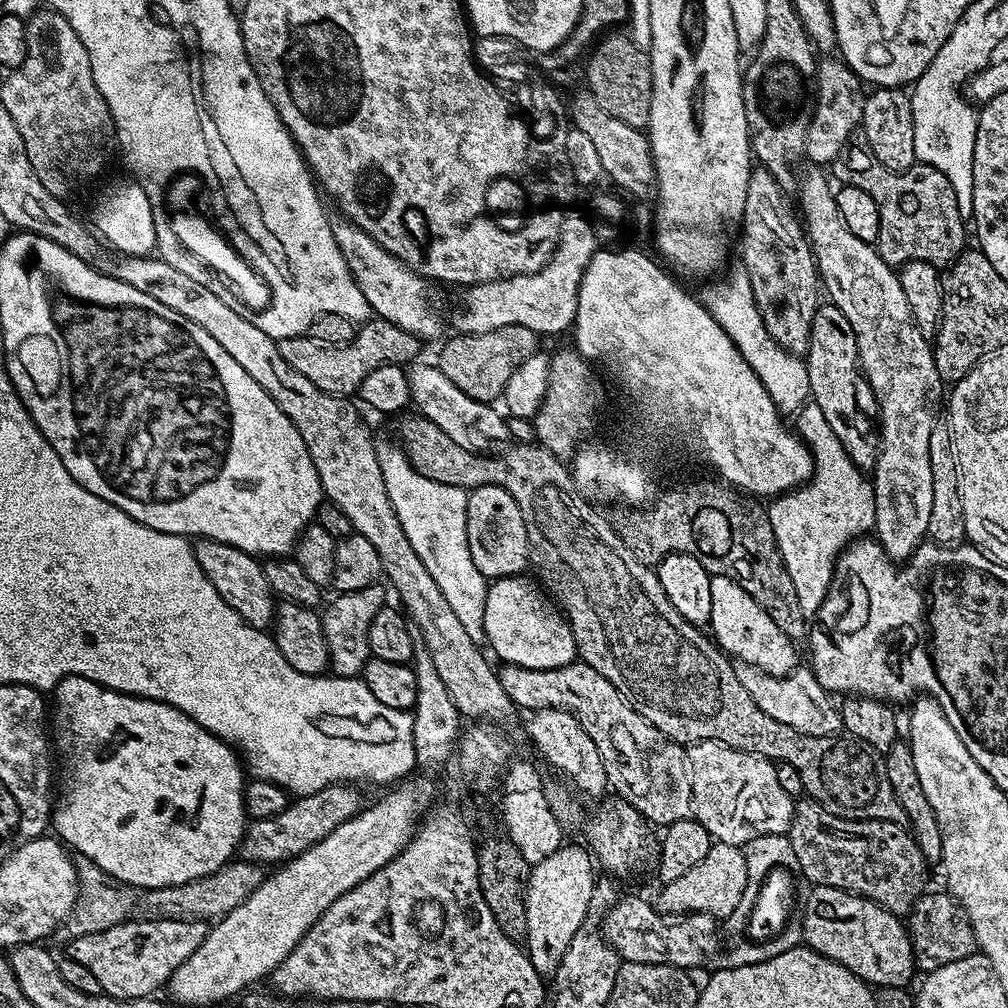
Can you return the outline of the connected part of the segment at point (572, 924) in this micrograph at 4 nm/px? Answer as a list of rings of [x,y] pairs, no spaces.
[[[565,845],[544,862],[533,867],[527,890],[526,950],[531,958],[531,969],[545,978],[554,978],[566,956],[574,935],[582,928],[589,913],[596,889],[596,866],[591,853]]]

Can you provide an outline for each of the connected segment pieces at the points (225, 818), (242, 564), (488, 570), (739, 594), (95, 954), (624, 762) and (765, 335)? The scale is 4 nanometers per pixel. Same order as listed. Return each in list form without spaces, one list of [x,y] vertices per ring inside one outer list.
[[[71,676],[66,678],[54,690],[54,744],[64,755],[64,764],[68,767],[68,777],[64,780],[64,801],[54,808],[54,832],[73,853],[90,858],[90,862],[112,875],[114,879],[129,884],[137,890],[169,888],[182,886],[207,876],[215,876],[227,864],[233,863],[232,856],[241,851],[246,831],[246,813],[244,810],[244,789],[246,787],[245,769],[242,760],[234,751],[233,745],[226,744],[217,736],[211,736],[198,722],[176,708],[157,700],[141,700],[139,696],[123,696],[120,692],[111,692],[101,684],[90,682],[86,678]]]
[[[197,539],[194,547],[198,566],[202,566],[206,578],[210,578],[210,586],[214,586],[218,594],[222,594],[226,606],[237,612],[251,628],[271,629],[276,619],[278,600],[266,580],[266,575],[263,574],[263,563],[257,557],[246,554],[234,546],[226,546],[222,542]]]
[[[498,486],[471,489],[468,498],[468,541],[474,566],[478,566],[478,570],[489,582],[504,580],[508,577],[523,577],[529,571],[530,549],[526,534],[526,518],[522,518],[522,510],[518,502],[514,502],[512,495]]]
[[[716,578],[713,579],[712,588],[713,616],[710,632],[712,630],[715,643],[729,657],[735,658],[741,665],[757,668],[768,676],[790,676],[797,671],[797,645],[785,632],[778,630],[774,618],[770,618],[768,611],[743,586],[727,578]]]
[[[141,919],[140,924],[127,922],[106,930],[105,933],[90,934],[86,938],[78,938],[66,948],[67,955],[74,962],[82,962],[86,970],[94,973],[94,978],[102,982],[102,990],[105,996],[113,996],[116,1000],[147,1000],[155,997],[156,992],[165,987],[171,976],[193,956],[202,946],[202,942],[210,931],[207,924],[195,924],[194,922],[170,922],[169,920]]]
[[[583,662],[545,672],[511,666],[504,670],[500,681],[517,709],[556,708],[568,712],[581,723],[598,746],[611,791],[634,806],[634,810],[653,826],[669,826],[693,819],[692,773],[688,771],[687,751],[639,716],[598,670]]]
[[[743,268],[737,269],[734,277],[712,285],[704,296],[702,295],[702,303],[714,320],[726,330],[730,340],[738,346],[739,353],[746,358],[747,364],[758,374],[764,389],[775,402],[777,411],[784,416],[800,413],[812,395],[808,365],[801,357],[790,355],[788,351],[778,346],[776,340],[766,330],[753,296],[749,272]]]

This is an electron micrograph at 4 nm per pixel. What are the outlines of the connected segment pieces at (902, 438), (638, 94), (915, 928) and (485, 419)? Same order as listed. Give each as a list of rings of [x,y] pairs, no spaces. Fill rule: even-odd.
[[[812,166],[809,167],[809,169],[808,177],[806,177],[805,180],[803,177],[798,184],[798,193],[800,192],[800,204],[798,200],[798,206],[802,211],[802,222],[806,227],[808,238],[812,246],[812,252],[816,255],[816,266],[820,269],[822,288],[826,293],[827,299],[831,301],[831,303],[836,304],[838,310],[842,310],[842,314],[846,314],[846,319],[849,320],[850,326],[854,326],[854,334],[858,338],[858,350],[860,351],[860,367],[864,369],[864,376],[870,382],[870,386],[876,395],[878,420],[880,416],[880,428],[878,424],[878,436],[880,432],[880,457],[876,460],[876,478],[874,476],[877,500],[877,522],[874,532],[877,537],[880,537],[887,534],[888,528],[912,528],[912,533],[910,533],[909,536],[892,536],[889,540],[885,539],[883,541],[884,553],[886,553],[893,562],[908,562],[911,561],[912,556],[916,553],[917,549],[920,548],[921,544],[929,539],[930,514],[934,514],[934,470],[930,462],[930,438],[932,437],[932,431],[935,430],[938,423],[936,407],[940,404],[940,388],[942,389],[942,381],[938,374],[938,366],[936,365],[936,353],[933,345],[922,336],[918,330],[918,326],[912,320],[910,302],[906,302],[906,293],[902,291],[902,282],[900,281],[897,269],[891,268],[891,266],[880,257],[879,251],[877,251],[873,245],[862,242],[862,238],[857,238],[856,235],[848,229],[846,226],[846,218],[842,218],[842,210],[838,210],[836,192],[834,191],[834,187],[832,188],[833,181],[826,175],[825,169],[820,166]]]
[[[620,34],[605,35],[592,49],[586,61],[586,88],[612,117],[618,118],[618,122],[626,122],[626,126],[644,130],[650,122],[652,109],[652,58],[632,41],[631,35],[616,35]]]
[[[925,891],[924,897],[916,903],[912,915],[906,920],[916,967],[924,974],[937,972],[946,966],[954,966],[954,962],[962,962],[978,952],[976,935],[960,901],[955,900],[947,891],[932,891]]]
[[[417,363],[409,373],[411,403],[421,415],[434,422],[458,446],[470,453],[487,455],[511,441],[505,415],[502,412],[501,415],[497,407],[478,403],[468,394],[463,394],[454,382],[450,382],[437,365],[428,366],[422,363]]]

